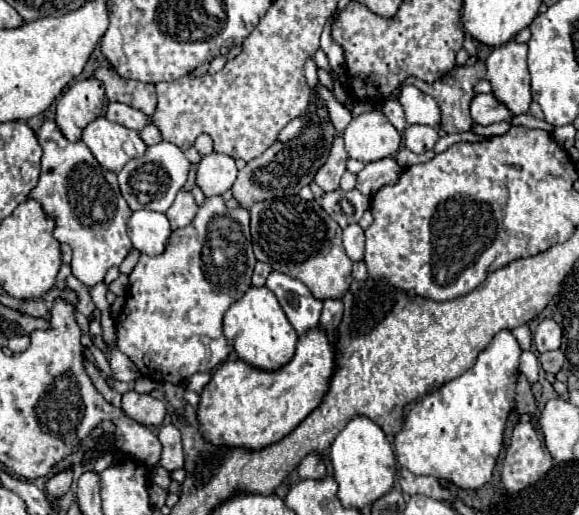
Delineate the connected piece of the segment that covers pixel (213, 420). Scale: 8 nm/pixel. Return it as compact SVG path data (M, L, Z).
M323 326L301 334L293 360L277 370L261 370L243 360L223 362L201 392L197 408L205 438L213 444L259 450L295 430L297 422L321 404L329 388L329 374L333 374L333 346L329 346L329 338L333 338L333 332L325 332Z

